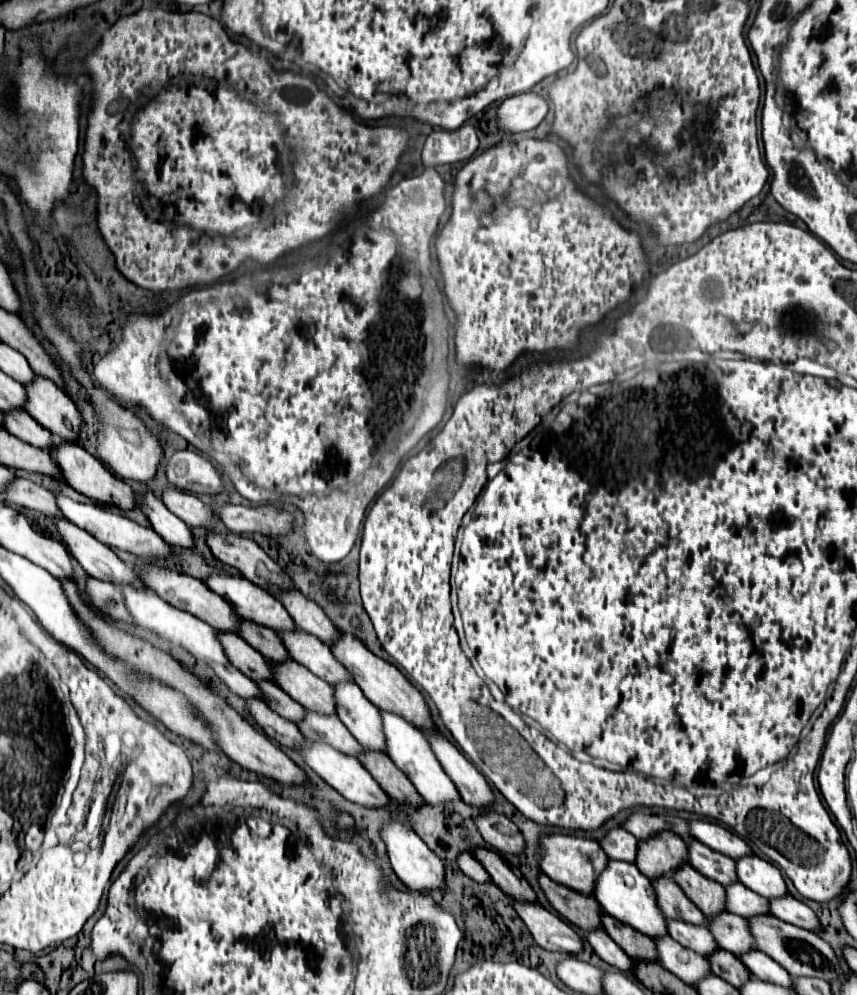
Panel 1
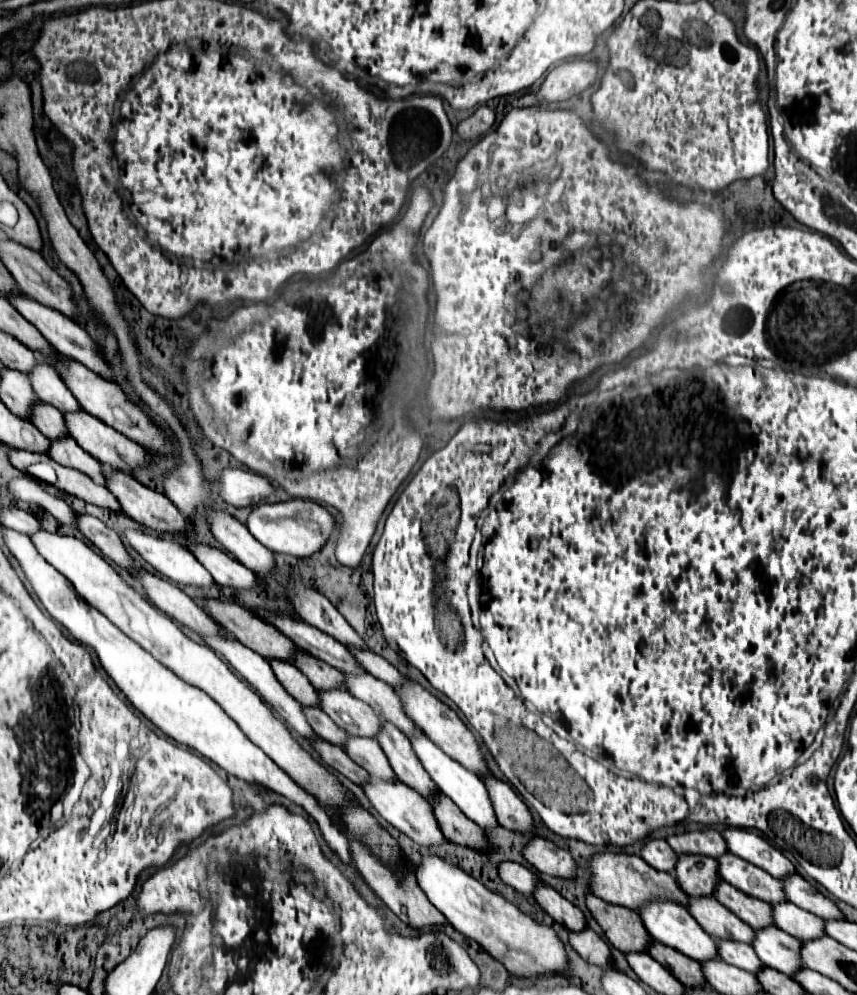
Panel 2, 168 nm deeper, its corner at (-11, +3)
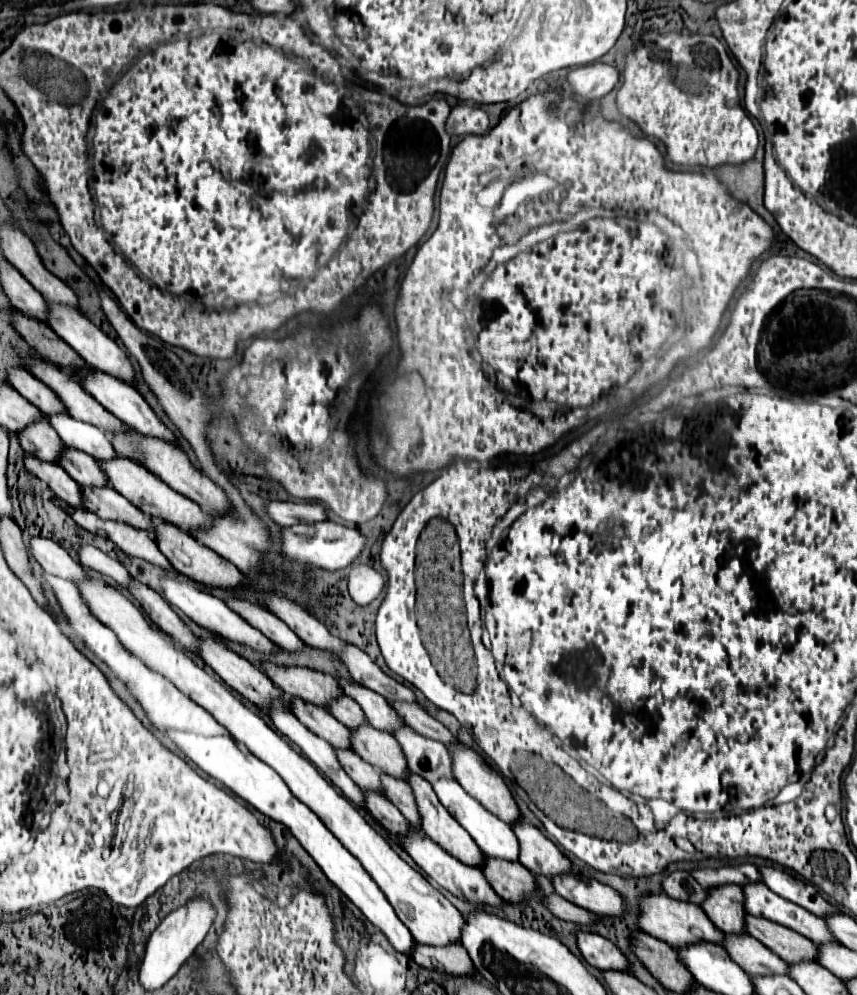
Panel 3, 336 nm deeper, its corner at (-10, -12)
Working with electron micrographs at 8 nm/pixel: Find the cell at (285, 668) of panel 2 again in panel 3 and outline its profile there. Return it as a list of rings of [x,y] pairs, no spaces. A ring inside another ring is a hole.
[[[292,698],[292,712],[310,732],[314,732],[322,740],[326,740],[330,746],[334,746],[338,750],[352,748],[350,730],[344,724],[340,724],[324,708],[318,708],[314,704],[306,704],[298,698]]]

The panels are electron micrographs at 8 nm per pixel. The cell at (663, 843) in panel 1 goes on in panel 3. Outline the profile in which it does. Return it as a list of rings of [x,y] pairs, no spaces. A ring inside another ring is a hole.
[[[736,884],[718,886],[708,892],[702,910],[724,934],[744,934],[746,932],[746,910],[744,894]]]

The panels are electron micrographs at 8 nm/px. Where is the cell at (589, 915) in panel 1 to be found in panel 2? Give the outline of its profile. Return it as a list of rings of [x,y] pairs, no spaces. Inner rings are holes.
[[[585,895],[585,905],[593,919],[603,929],[605,937],[613,947],[617,947],[621,953],[627,951],[645,951],[651,943],[649,933],[645,933],[643,923],[639,921],[637,913],[633,909],[607,903],[595,895]]]

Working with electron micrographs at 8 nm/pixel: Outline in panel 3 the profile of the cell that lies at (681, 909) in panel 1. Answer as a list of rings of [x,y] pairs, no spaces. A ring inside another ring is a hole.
[[[750,934],[742,936],[726,936],[724,948],[730,954],[730,958],[742,966],[750,976],[772,976],[772,974],[788,974],[790,964],[784,962],[778,954],[774,954],[770,948],[762,946],[756,938]]]

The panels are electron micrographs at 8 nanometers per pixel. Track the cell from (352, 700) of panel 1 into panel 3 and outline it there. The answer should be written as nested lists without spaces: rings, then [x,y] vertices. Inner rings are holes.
[[[410,774],[408,778],[408,784],[414,788],[414,796],[416,796],[416,802],[418,802],[418,808],[420,808],[420,814],[422,814],[422,830],[426,832],[428,838],[432,838],[440,848],[444,848],[446,852],[450,852],[450,856],[454,856],[456,860],[460,860],[462,864],[468,864],[472,868],[482,868],[486,864],[486,856],[482,856],[480,848],[474,844],[472,836],[468,836],[466,830],[462,830],[462,826],[446,812],[446,808],[438,802],[432,786],[428,780],[424,780],[422,776],[416,776],[416,774]]]

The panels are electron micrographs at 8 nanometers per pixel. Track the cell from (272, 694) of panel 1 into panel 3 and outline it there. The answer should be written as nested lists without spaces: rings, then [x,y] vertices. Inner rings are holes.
[[[346,750],[346,752],[336,752],[338,754],[338,760],[342,764],[342,768],[346,770],[346,774],[362,788],[362,790],[368,790],[368,792],[380,792],[384,794],[384,788],[382,788],[382,782],[380,782],[380,774],[374,766],[366,764],[356,752],[352,750]]]

